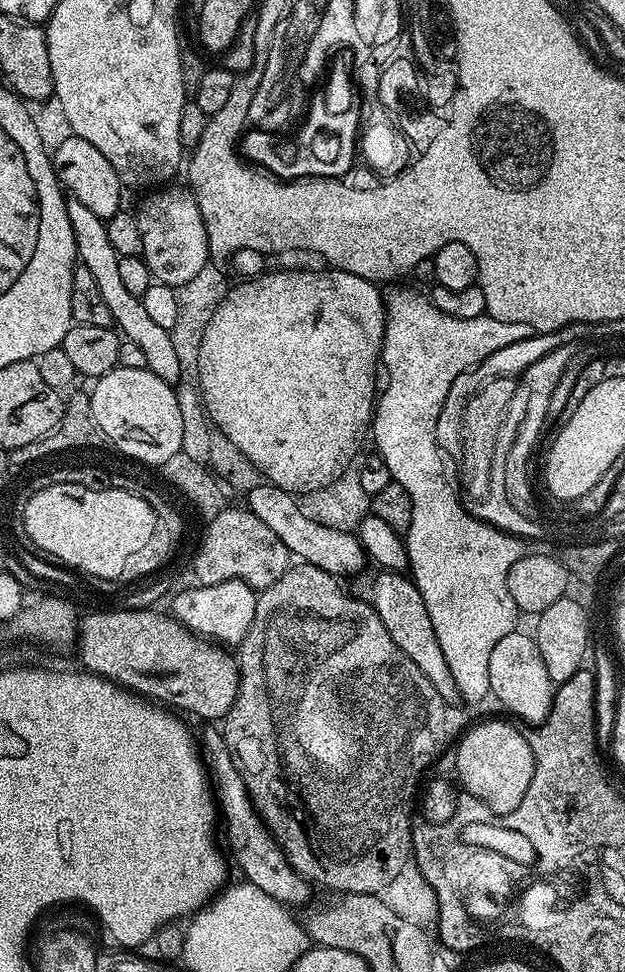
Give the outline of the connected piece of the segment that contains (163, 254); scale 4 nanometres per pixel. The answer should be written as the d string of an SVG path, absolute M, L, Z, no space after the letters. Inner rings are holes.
M160 186L149 191L148 196L140 204L140 209L135 209L134 215L138 222L138 230L142 230L142 250L146 266L150 266L153 281L169 284L177 289L184 283L190 282L192 278L203 267L210 263L210 253L208 251L208 235L206 226L202 222L202 214L198 210L198 202L192 189L187 186L172 188L173 186Z

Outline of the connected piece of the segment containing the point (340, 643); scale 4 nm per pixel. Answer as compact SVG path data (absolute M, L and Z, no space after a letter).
M303 562L289 567L287 572L282 574L282 578L278 578L278 582L271 584L269 588L263 589L257 595L256 609L254 610L254 622L250 626L250 630L244 636L238 646L238 667L240 670L240 685L238 686L238 694L234 698L234 706L230 706L230 710L225 714L222 721L222 731L224 741L230 750L230 754L234 758L234 762L238 766L238 770L242 774L242 782L248 791L248 797L252 799L252 805L256 807L256 812L265 826L271 832L276 844L286 854L288 864L299 876L311 882L313 885L321 884L324 888L333 888L333 893L336 894L351 894L353 892L362 892L365 894L380 894L383 893L386 886L390 886L390 882L394 882L394 878L398 878L398 874L403 868L409 867L408 851L412 848L412 799L414 801L418 796L418 788L416 792L416 783L420 780L420 775L435 762L436 756L440 756L444 751L453 747L454 741L465 731L466 723L460 716L456 716L456 712L451 703L442 698L442 694L438 694L438 690L434 690L434 686L430 686L430 682L426 679L426 674L422 674L422 670L418 670L418 666L414 666L414 662L410 662L410 658L406 658L406 654L402 654L402 650L398 650L398 646L390 638L390 634L386 634L386 626L382 626L382 618L378 618L375 608L367 599L359 600L356 596L351 596L346 589L343 588L341 581L337 577L332 576L326 570L322 570L313 564Z

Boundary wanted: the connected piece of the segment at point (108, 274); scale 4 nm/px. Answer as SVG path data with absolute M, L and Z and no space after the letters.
M69 199L65 203L64 209L66 216L70 218L70 230L74 230L74 242L79 263L86 270L90 270L90 274L94 274L94 283L98 285L98 294L102 294L102 302L106 302L106 306L110 310L112 324L118 329L123 339L139 346L142 355L146 357L146 368L149 368L154 374L158 374L158 378L162 378L162 382L173 386L179 385L182 365L179 362L177 351L174 350L172 333L169 329L157 326L150 318L143 299L130 294L130 290L126 290L126 285L122 283L122 273L118 271L120 256L114 250L114 246L110 246L106 221L98 218L98 214L94 214L77 200Z

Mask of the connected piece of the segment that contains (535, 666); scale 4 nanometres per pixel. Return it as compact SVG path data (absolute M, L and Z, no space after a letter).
M517 630L506 634L494 650L490 650L490 686L492 687L491 695L496 696L496 700L508 712L513 712L520 720L525 720L525 725L539 726L543 724L544 719L550 714L552 705L552 693L554 685L550 674L546 674L546 662L542 662L542 654L538 654L538 646L531 635L528 636L523 630Z

